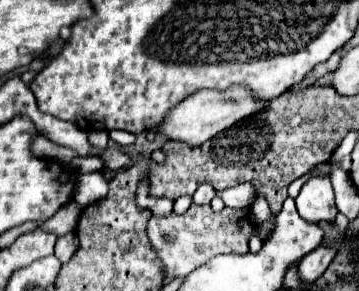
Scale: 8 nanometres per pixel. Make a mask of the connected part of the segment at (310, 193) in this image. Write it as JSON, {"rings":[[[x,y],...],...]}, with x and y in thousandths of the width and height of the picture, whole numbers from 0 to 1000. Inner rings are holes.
{"rings":[[[864,612],[825,680],[825,715],[858,763],[925,763],[942,715],[919,612]]]}

